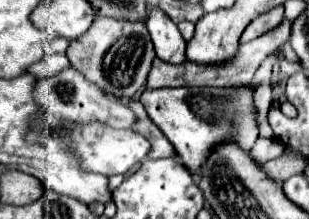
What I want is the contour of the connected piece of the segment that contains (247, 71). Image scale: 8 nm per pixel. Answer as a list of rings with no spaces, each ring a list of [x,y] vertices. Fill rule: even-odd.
[[[284,20],[278,28],[266,32],[264,36],[248,42],[246,46],[240,46],[238,48],[238,56],[234,56],[234,60],[226,60],[226,64],[194,64],[194,62],[188,62],[188,64],[168,64],[168,62],[162,62],[158,58],[154,58],[154,64],[152,64],[152,70],[150,70],[150,76],[148,76],[148,82],[146,86],[150,88],[175,88],[175,87],[219,87],[219,88],[232,88],[232,86],[244,86],[244,84],[250,84],[252,78],[254,78],[254,72],[256,68],[260,66],[260,62],[278,46],[282,46],[290,36],[290,22]]]

